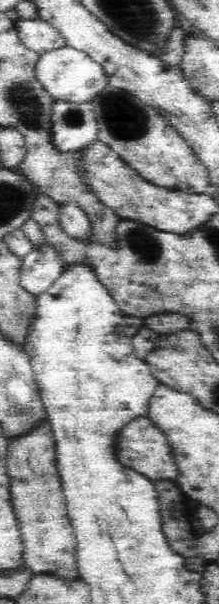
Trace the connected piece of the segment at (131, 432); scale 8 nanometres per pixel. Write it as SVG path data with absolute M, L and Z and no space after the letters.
M150 416L142 417L128 425L120 437L118 437L119 457L121 462L141 474L149 477L153 481L172 481L177 485L180 477L180 468L178 468L177 455L175 455L174 446L168 440L166 430L160 428Z

